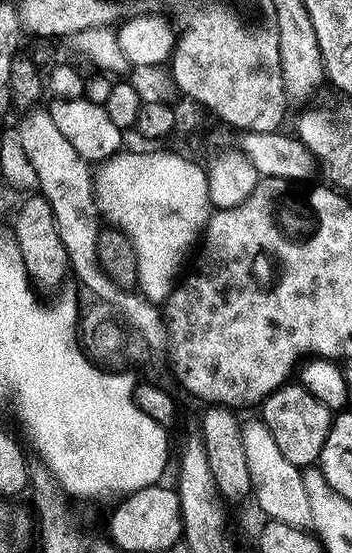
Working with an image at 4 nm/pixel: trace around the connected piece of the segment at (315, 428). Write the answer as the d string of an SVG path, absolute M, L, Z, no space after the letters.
M284 384L263 399L261 421L269 430L269 435L273 436L278 451L289 460L290 464L298 468L313 466L318 463L319 453L325 444L325 436L331 427L333 416L327 405L318 402L302 385L291 385Z

